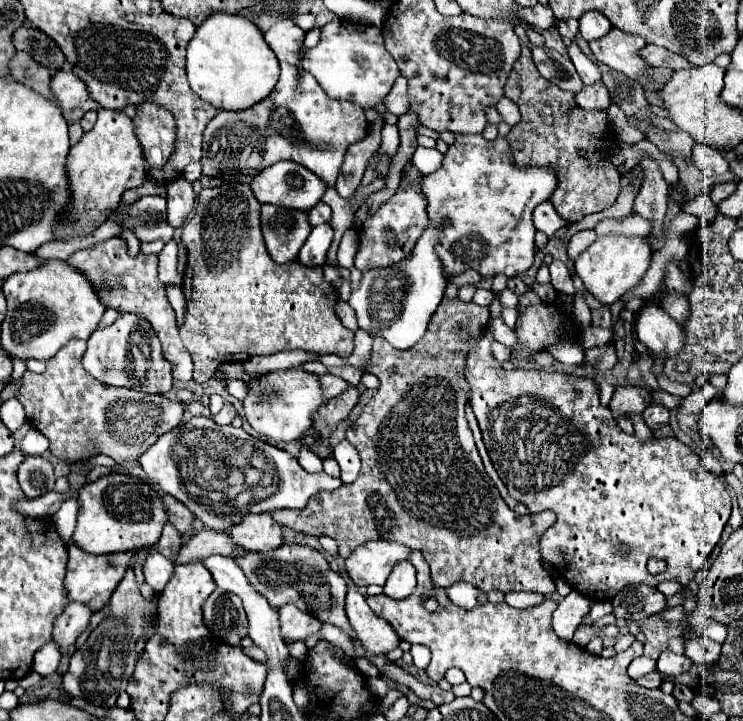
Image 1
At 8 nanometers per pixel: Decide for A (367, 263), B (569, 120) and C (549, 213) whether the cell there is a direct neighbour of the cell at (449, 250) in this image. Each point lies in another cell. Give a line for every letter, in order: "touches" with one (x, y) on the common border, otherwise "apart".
A: touches (426, 200)
B: touches (533, 165)
C: touches (532, 213)

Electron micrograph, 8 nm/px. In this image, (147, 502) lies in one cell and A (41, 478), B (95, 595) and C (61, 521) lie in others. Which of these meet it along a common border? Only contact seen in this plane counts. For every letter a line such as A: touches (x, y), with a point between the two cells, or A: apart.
A: apart
B: touches (100, 554)
C: touches (76, 518)

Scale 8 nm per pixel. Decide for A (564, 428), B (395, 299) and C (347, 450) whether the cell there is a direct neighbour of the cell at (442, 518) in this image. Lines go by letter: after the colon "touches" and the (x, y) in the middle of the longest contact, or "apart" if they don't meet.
A: touches (546, 530)
B: touches (417, 341)
C: touches (359, 460)

